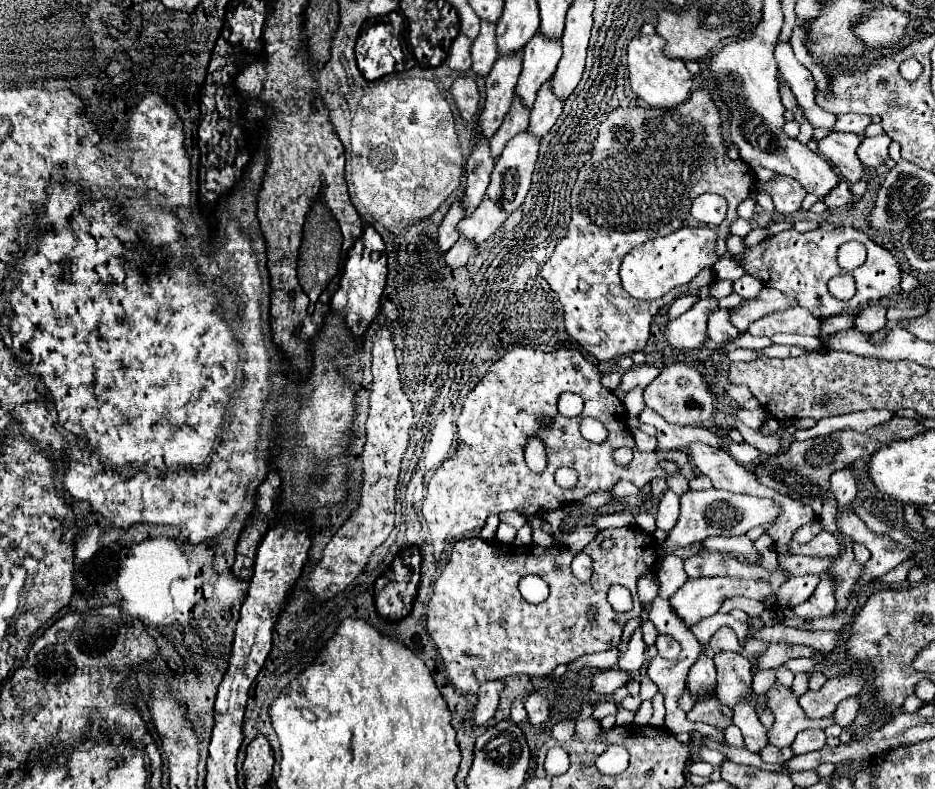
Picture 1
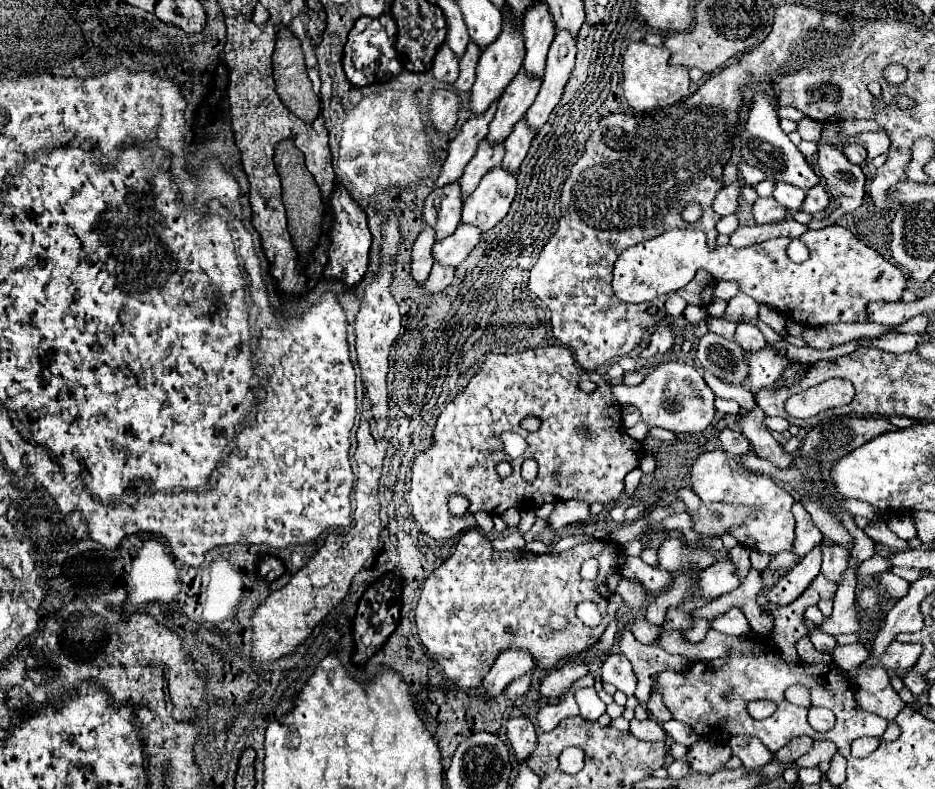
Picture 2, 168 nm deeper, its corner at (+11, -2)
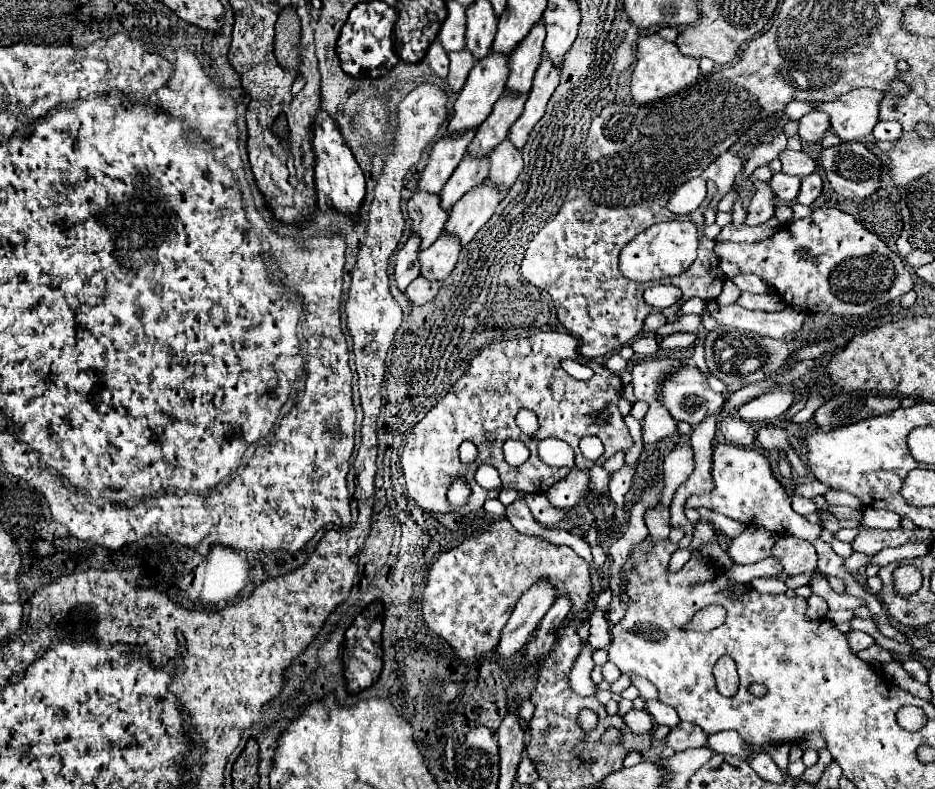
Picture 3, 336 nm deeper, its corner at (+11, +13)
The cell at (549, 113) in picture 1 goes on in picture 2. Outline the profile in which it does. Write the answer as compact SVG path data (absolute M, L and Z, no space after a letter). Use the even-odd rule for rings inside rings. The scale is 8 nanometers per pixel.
M521 120L521 124L517 124L517 128L513 128L513 132L509 134L509 140L505 140L505 156L501 160L501 168L513 176L517 176L519 172L519 164L523 162L529 144L531 144L533 136L529 136L529 130L525 128L525 120Z

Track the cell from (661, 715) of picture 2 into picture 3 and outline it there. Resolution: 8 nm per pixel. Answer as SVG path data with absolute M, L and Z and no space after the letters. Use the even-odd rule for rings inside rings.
M631 675L631 685L635 685L641 691L643 699L657 699L657 687L653 683L647 683L643 677Z

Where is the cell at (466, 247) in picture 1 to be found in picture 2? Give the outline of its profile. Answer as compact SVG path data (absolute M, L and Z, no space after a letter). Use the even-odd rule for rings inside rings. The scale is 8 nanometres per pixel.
M435 264L433 266L433 270L431 270L431 274L429 274L429 278L425 280L425 284L423 284L423 290L425 292L433 292L433 294L437 294L437 292L443 292L443 288L447 288L449 284L451 284L451 280L453 280L453 268L441 268L439 264Z

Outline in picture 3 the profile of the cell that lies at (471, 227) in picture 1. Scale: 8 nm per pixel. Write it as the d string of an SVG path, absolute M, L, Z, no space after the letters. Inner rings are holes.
M441 235L429 249L419 253L421 261L421 275L427 279L443 281L455 267L463 245L457 245L457 237Z

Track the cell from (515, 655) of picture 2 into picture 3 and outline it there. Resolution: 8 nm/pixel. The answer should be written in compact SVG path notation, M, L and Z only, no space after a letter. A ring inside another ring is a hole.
M539 583L525 591L501 631L501 641L495 647L495 655L499 659L513 659L517 653L521 653L521 649L529 641L529 635L537 629L539 621L551 609L553 603L555 589L549 583Z

